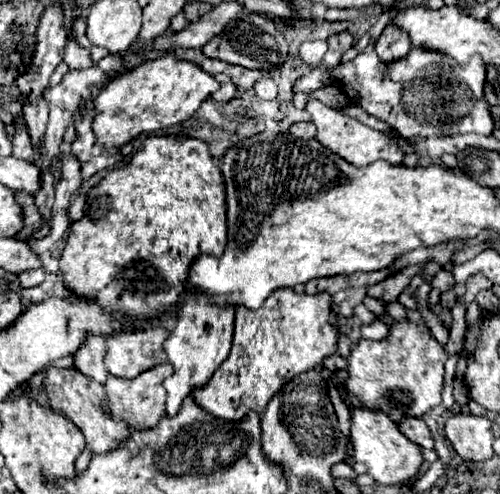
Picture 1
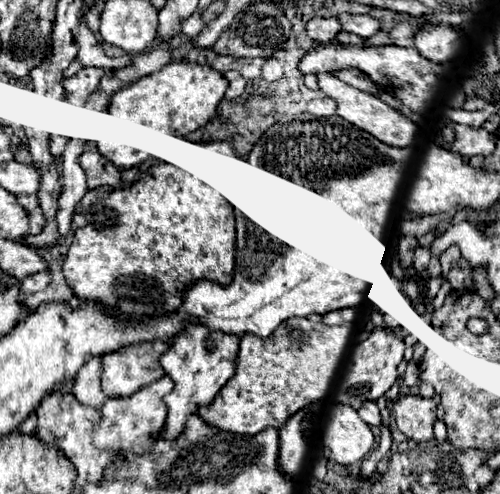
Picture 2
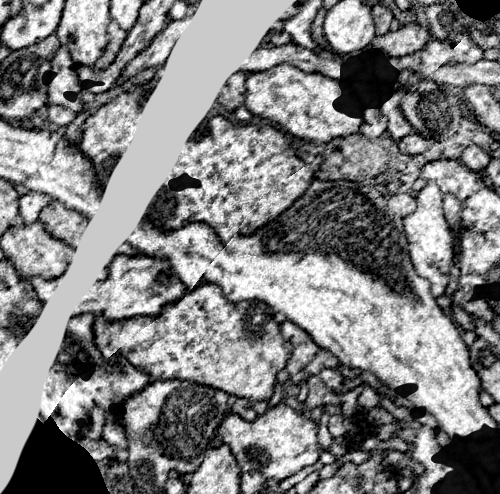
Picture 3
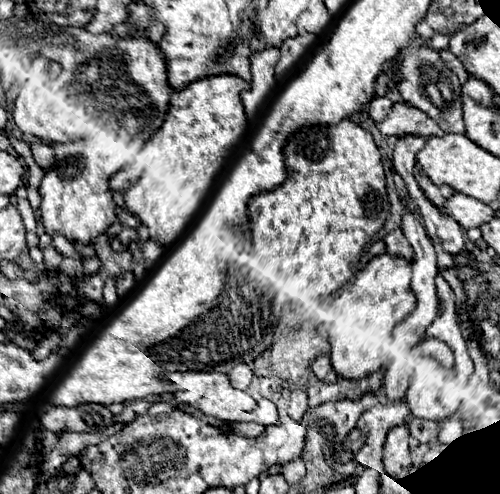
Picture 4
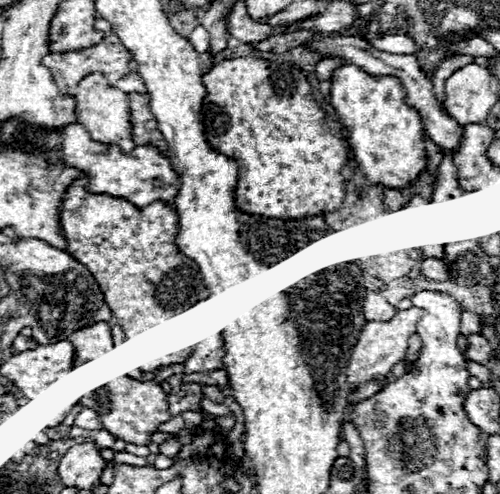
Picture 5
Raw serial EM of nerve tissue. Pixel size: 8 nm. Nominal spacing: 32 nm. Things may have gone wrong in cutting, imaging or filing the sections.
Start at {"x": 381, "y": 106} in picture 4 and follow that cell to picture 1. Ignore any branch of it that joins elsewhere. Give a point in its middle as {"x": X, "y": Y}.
{"x": 32, "y": 278}

